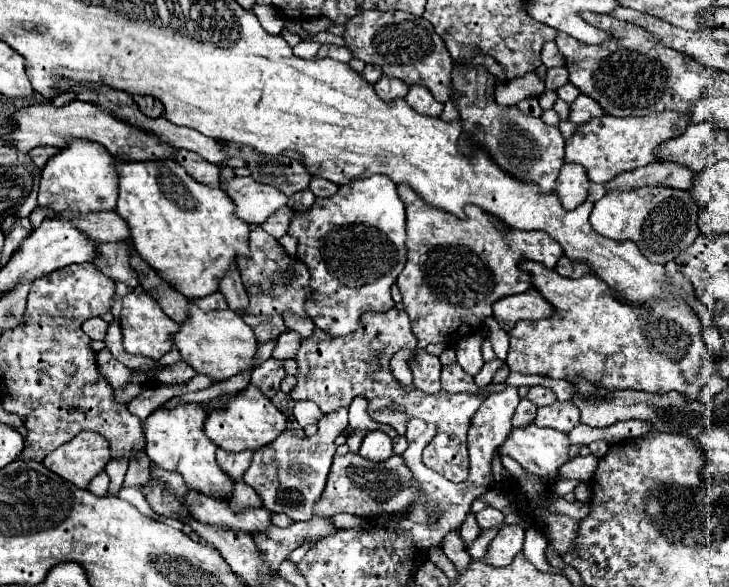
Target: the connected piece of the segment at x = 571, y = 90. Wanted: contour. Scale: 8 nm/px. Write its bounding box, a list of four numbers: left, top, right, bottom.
[556,82,580,104]

